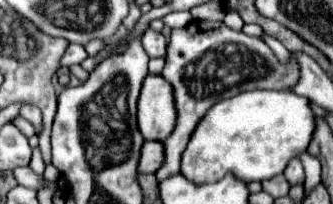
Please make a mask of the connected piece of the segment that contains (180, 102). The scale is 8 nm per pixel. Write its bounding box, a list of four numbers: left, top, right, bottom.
[155,21,299,181]

